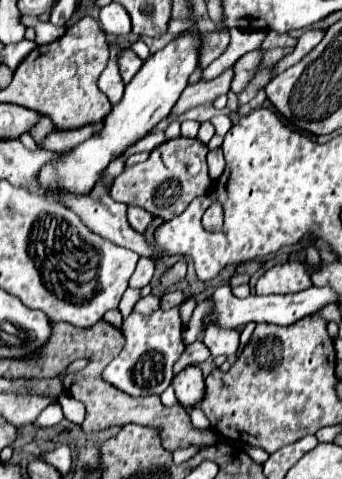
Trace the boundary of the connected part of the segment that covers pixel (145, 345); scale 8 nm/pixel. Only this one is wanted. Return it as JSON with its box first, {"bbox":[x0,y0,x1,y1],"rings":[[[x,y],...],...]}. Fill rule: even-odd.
{"bbox":[103,308,185,396],"rings":[[[171,308],[171,310],[155,310],[151,316],[141,316],[137,312],[129,314],[125,320],[123,320],[123,326],[121,326],[121,332],[125,334],[127,342],[121,350],[121,354],[105,368],[103,372],[103,378],[117,386],[119,390],[131,394],[131,396],[145,396],[149,394],[151,390],[149,388],[139,388],[135,386],[135,380],[133,380],[133,368],[135,364],[141,360],[141,356],[145,352],[161,352],[163,354],[163,360],[165,360],[165,378],[159,386],[155,386],[153,394],[161,394],[173,380],[173,366],[175,362],[179,360],[179,354],[183,354],[185,350],[185,344],[183,344],[183,338],[181,338],[181,332],[183,332],[183,324],[181,324],[181,318],[179,318],[179,308]]]}

